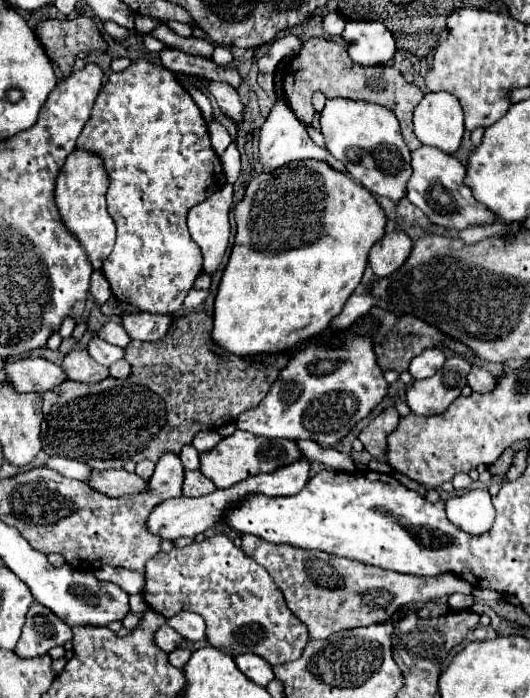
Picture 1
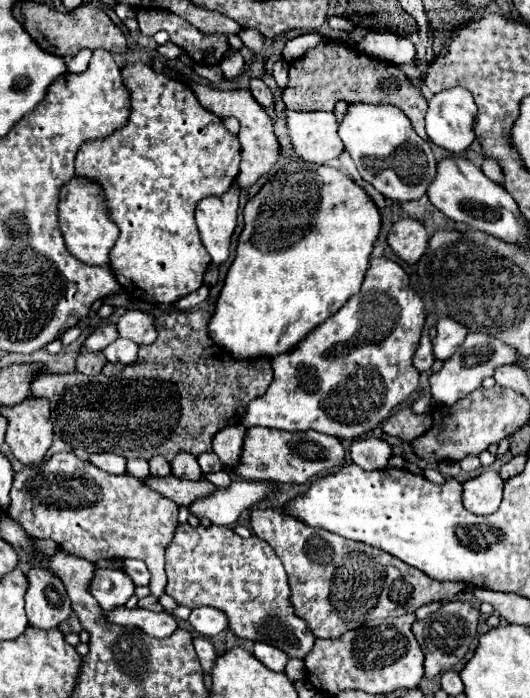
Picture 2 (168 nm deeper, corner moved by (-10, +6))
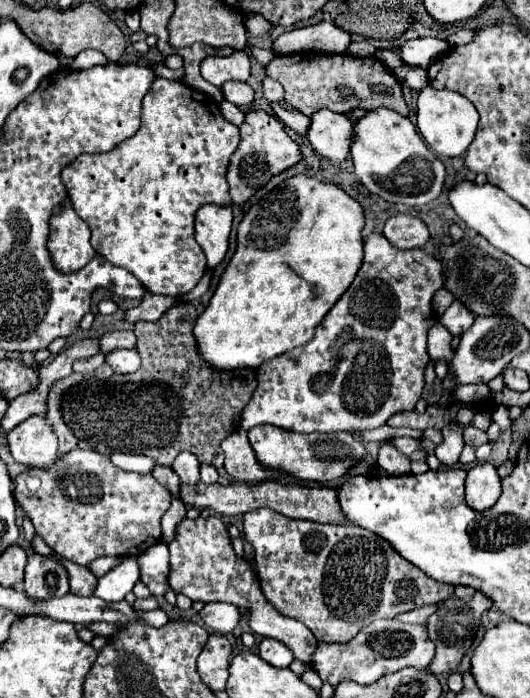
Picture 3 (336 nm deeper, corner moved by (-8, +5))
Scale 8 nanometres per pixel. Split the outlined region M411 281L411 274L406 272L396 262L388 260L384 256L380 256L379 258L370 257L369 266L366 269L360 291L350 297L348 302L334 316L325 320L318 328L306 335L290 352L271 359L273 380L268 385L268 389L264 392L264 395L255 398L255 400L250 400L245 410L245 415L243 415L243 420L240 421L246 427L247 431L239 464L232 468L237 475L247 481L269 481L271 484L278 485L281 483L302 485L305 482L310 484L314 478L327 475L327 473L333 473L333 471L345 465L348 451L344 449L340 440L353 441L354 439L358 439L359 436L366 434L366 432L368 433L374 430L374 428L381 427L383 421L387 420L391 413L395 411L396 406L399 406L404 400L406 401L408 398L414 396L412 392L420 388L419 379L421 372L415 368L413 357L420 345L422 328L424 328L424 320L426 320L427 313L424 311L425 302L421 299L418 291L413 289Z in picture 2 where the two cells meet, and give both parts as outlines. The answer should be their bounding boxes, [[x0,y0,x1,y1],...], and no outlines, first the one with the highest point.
[[240,256,427,441],[233,426,348,484]]

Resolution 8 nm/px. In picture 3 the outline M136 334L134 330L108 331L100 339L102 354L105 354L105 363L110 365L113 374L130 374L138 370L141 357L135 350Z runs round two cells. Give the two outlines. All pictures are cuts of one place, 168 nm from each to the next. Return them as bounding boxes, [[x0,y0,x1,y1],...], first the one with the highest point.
[[100,330,136,354],[105,349,141,374]]

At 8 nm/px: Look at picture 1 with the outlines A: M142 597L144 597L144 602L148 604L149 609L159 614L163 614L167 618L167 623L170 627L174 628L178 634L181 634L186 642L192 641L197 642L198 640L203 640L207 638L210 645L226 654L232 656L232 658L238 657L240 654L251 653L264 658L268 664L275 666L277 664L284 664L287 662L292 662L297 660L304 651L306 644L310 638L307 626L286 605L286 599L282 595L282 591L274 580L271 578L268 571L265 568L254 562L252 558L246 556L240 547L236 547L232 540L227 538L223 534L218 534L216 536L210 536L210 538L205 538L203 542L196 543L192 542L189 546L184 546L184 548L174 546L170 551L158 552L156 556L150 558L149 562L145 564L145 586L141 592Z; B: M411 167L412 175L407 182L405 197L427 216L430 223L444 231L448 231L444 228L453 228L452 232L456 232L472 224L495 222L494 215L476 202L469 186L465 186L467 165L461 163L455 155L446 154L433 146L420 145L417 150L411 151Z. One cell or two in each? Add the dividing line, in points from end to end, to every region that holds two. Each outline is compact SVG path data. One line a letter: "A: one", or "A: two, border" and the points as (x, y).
A: two, border (167, 619), (179, 611), (193, 611), (202, 618), (205, 624), (205, 637)
B: one

